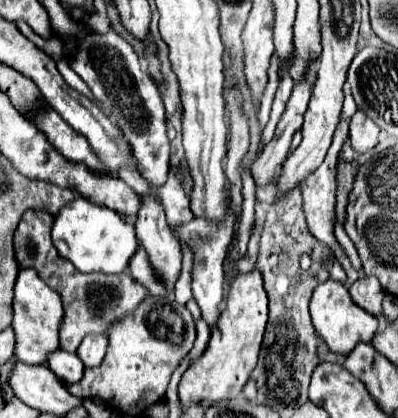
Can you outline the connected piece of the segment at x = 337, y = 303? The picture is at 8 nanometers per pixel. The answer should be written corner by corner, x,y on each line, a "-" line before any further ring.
326,280
314,290
312,300
310,300
310,316
312,316
312,324
316,328
316,334
320,334
324,338
324,342
328,344
328,348
332,352
338,352
344,356
360,340
370,342
378,330
378,318
372,314
366,314
358,304
354,304
348,288
336,280

